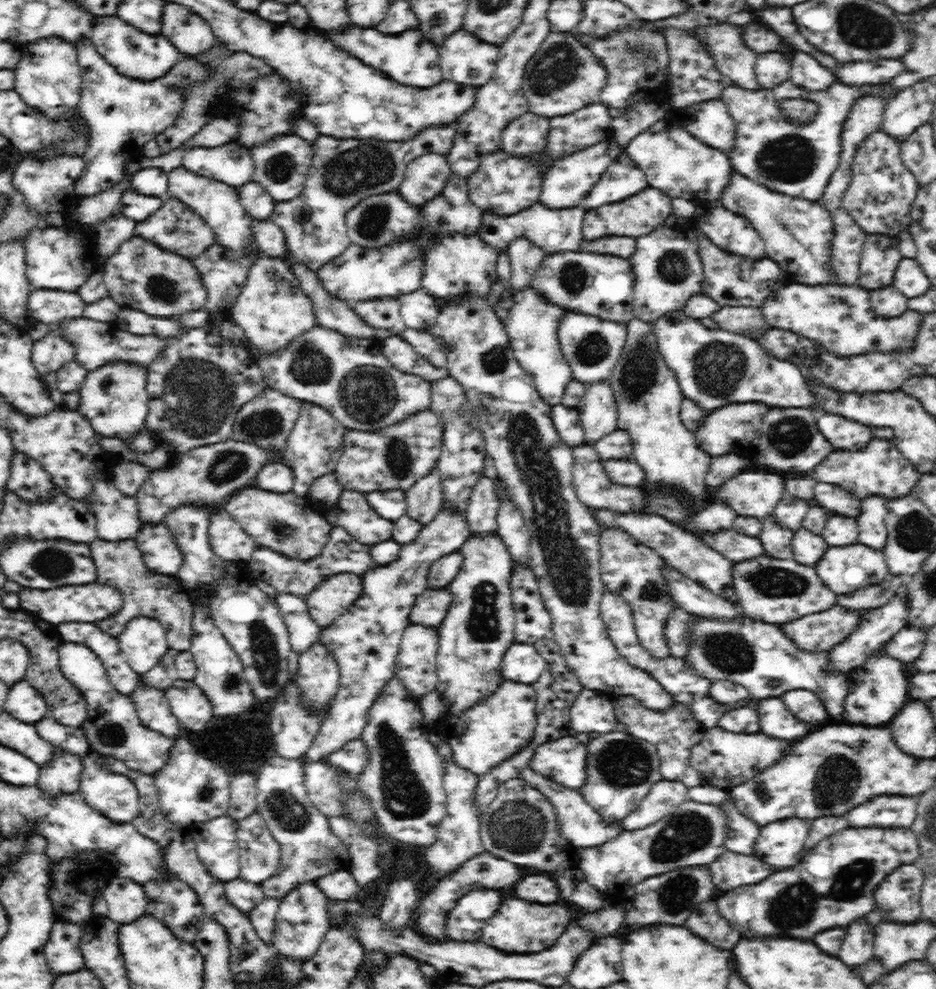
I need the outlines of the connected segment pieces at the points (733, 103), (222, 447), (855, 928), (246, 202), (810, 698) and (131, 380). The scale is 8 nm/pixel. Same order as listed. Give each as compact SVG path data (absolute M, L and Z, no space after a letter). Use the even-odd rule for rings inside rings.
M786 80L779 86L771 89L760 89L757 91L730 86L725 88L721 100L726 104L731 118L735 122L736 140L733 149L729 152L730 162L736 171L745 178L766 186L776 193L785 194L794 198L811 199L820 201L825 188L829 184L837 170L841 159L841 131L844 121L848 119L853 104L867 92L878 93L882 96L885 104L900 91L900 88L881 88L874 85L849 86L836 82L826 90L806 90L795 86L791 80ZM803 99L811 101L818 107L818 114L812 120L804 124L796 124L793 120L786 118L785 112L781 109L781 103L787 100Z
M230 438L210 446L189 450L176 466L160 469L145 480L136 494L136 509L143 525L159 524L172 509L182 505L222 504L238 488L246 487L264 465L280 461L282 452L256 446L255 443L235 441Z
M858 919L846 927L847 933L842 946L838 950L838 958L848 962L852 968L860 968L866 964L873 955L872 940L874 940L874 927Z
M248 182L237 189L240 202L253 220L270 220L277 203L259 183Z
M808 690L785 692L781 699L798 721L806 723L812 729L824 726L824 723L829 721L823 702L818 695Z
M118 360L98 366L88 372L79 388L81 400L77 410L88 419L97 434L110 438L134 436L135 433L143 432L148 428L147 380L147 367L144 365Z

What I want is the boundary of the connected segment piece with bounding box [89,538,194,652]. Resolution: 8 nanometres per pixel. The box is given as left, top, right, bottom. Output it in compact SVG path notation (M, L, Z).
M96 538L90 545L91 558L96 568L97 584L112 586L122 594L122 608L104 620L96 620L95 625L104 632L117 637L125 629L128 621L137 617L147 617L158 620L166 631L167 643L170 650L188 651L191 638L194 636L194 606L192 597L180 585L175 576L154 575L144 565L143 555L138 549L135 540L122 540L107 542L105 539Z

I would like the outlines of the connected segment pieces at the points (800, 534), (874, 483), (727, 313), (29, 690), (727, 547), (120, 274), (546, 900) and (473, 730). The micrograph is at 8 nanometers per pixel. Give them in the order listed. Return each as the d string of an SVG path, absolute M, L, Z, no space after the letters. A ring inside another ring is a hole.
M800 528L792 538L793 560L802 565L815 566L828 550L829 545L820 535Z
M872 437L862 449L850 452L831 452L820 466L812 472L812 478L816 482L828 482L836 486L844 486L844 490L852 490L857 499L863 500L867 497L898 498L910 495L919 482L920 472L915 471L912 463L904 458L904 455L896 449L891 439Z
M727 306L719 308L714 314L710 314L712 322L716 322L718 329L736 332L759 332L768 327L767 321L759 307L735 307Z
M21 680L9 688L4 711L20 722L34 725L48 714L48 707L44 697L28 682Z
M732 529L728 532L708 534L704 538L704 543L713 550L718 551L733 564L745 562L748 559L762 558L766 555L766 550L760 543L759 538L739 534Z
M134 235L122 242L101 267L110 296L124 307L160 318L172 318L205 309L207 289L191 259L152 244Z
M524 876L520 880L516 881L514 886L514 892L516 896L528 900L528 902L538 904L554 904L562 902L560 896L560 889L552 878L546 878L546 876Z
M503 681L490 697L483 698L466 712L452 713L448 722L457 728L457 733L445 734L445 738L452 747L453 761L474 774L483 775L511 759L528 746L534 736L536 699L537 692L533 685Z

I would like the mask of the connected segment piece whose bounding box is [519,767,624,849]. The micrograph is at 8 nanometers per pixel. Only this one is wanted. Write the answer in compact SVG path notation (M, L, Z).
M530 767L522 769L519 777L538 789L551 803L555 809L558 826L562 828L562 837L577 849L594 849L596 846L618 837L624 831L622 823L605 823L599 811L587 804L578 789L571 789L560 785L560 783L555 783L544 775L536 774Z

